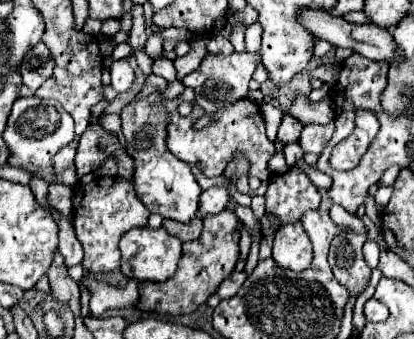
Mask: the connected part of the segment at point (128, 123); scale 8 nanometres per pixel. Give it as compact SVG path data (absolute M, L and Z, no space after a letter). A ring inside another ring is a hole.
M170 81L164 91L154 91L138 101L130 101L120 111L122 133L126 137L126 153L134 159L132 185L138 199L146 205L150 213L158 213L174 221L190 221L198 213L198 197L202 193L192 169L188 163L174 157L166 147L166 127L168 127L168 109L164 101L178 97L184 91L180 81Z

